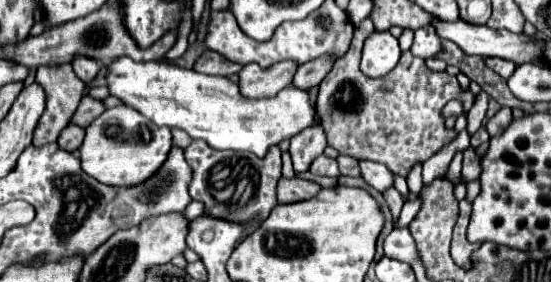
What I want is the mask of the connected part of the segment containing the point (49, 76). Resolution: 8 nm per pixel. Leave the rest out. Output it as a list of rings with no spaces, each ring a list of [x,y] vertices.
[[[62,65],[62,69],[38,69],[36,83],[46,93],[46,109],[34,131],[34,145],[40,147],[54,143],[70,123],[70,117],[84,97],[86,85],[82,85],[70,65]]]

